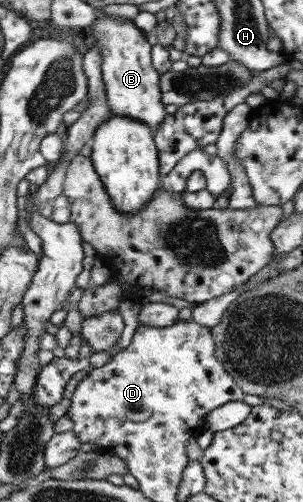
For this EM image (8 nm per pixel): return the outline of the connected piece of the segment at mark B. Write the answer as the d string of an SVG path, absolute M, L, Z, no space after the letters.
M101 17L92 26L95 45L103 58L103 79L113 114L129 116L147 122L156 133L165 119L165 104L160 86L162 73L157 71L152 58L152 46L147 35L133 21L123 17Z

